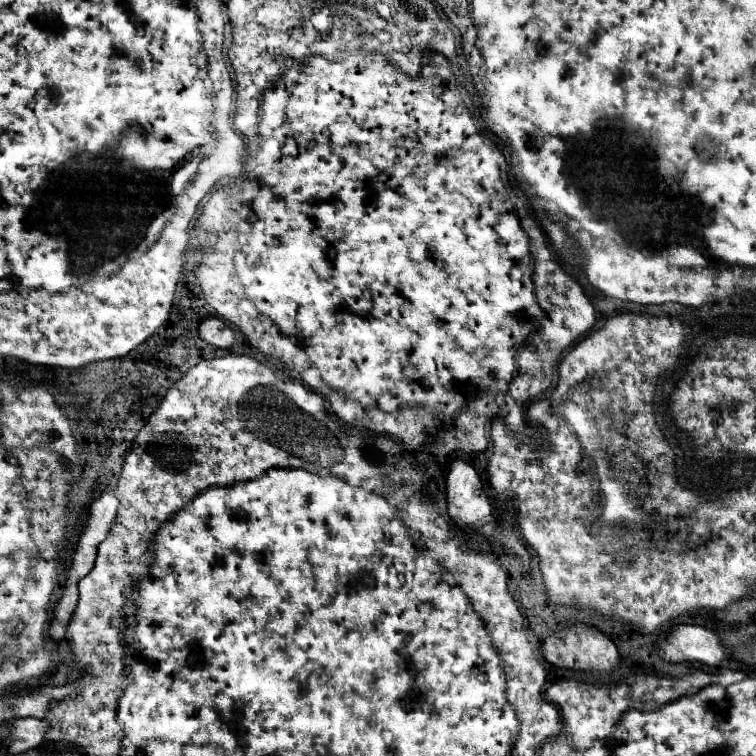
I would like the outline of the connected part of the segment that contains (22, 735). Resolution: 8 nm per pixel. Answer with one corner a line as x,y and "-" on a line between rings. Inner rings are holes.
26,717
26,719
12,721
12,745
10,745
10,749
14,753
24,753
28,749
38,747
44,741
44,735
48,729
50,729
50,725
44,719

